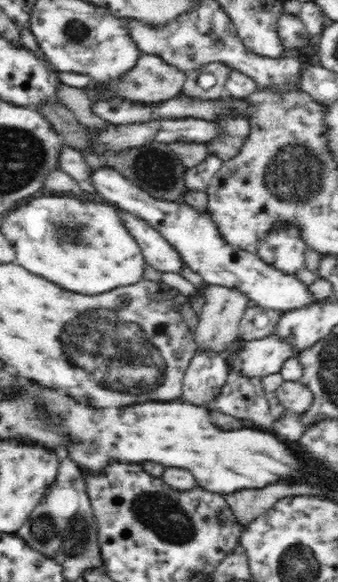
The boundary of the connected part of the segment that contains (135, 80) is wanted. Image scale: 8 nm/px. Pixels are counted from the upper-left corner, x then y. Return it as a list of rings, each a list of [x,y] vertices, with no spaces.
[[[140,53],[140,56],[126,74],[122,74],[116,80],[108,80],[106,84],[93,84],[87,90],[94,102],[119,99],[127,100],[132,104],[139,104],[139,106],[154,108],[160,103],[168,102],[168,100],[179,96],[179,93],[182,92],[184,80],[186,80],[185,71],[166,64],[158,56]]]

